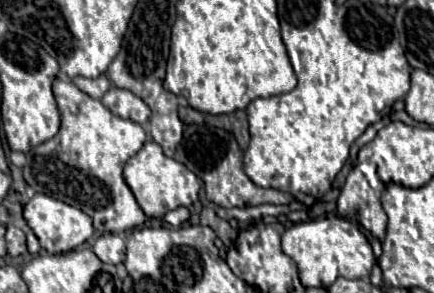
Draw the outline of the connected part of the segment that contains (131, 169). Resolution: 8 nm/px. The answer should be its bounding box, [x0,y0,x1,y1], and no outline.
[124,141,200,219]

